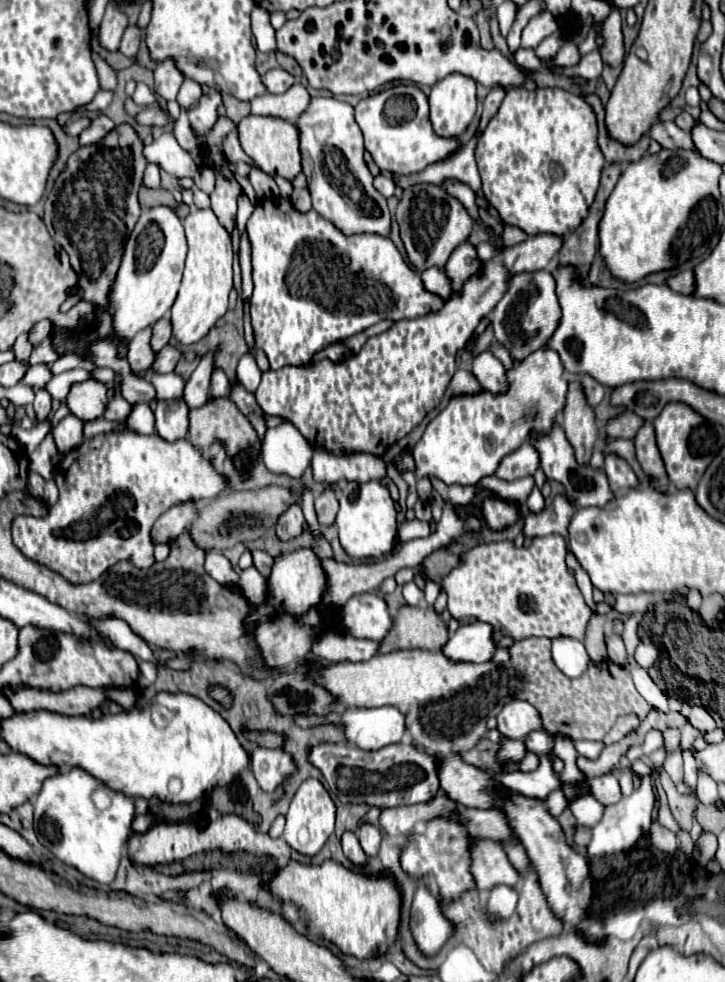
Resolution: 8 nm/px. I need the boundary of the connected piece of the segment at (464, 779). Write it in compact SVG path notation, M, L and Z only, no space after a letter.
M436 756L436 766L438 766L438 778L440 778L440 788L458 804L462 806L472 806L472 808L496 808L504 812L512 832L518 836L522 846L528 852L528 858L536 866L540 874L540 886L548 898L548 904L552 906L554 914L564 918L570 924L578 924L590 906L592 898L592 884L590 884L590 870L588 870L588 860L580 854L576 854L564 840L562 828L556 822L556 818L548 812L548 806L544 800L528 798L522 794L506 792L506 788L494 780L488 772L466 764L460 756Z

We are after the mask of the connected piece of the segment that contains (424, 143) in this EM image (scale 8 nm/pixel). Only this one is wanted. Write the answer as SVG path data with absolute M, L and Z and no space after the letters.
M414 84L392 86L360 100L356 106L356 122L364 134L366 150L372 154L378 168L404 176L420 172L432 162L444 160L462 146L460 138L444 138L434 132L428 98Z

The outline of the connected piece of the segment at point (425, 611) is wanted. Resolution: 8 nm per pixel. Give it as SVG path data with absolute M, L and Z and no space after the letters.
M428 604L402 606L396 616L396 628L382 640L380 652L396 652L408 648L440 650L448 642L448 626L442 616Z

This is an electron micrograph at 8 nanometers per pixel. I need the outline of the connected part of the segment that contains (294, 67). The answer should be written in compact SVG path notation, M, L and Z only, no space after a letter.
M276 52L276 58L278 58L278 64L280 64L284 70L288 70L292 76L296 76L296 78L302 76L302 68L300 68L300 64L298 64L292 56L282 54L282 52Z

